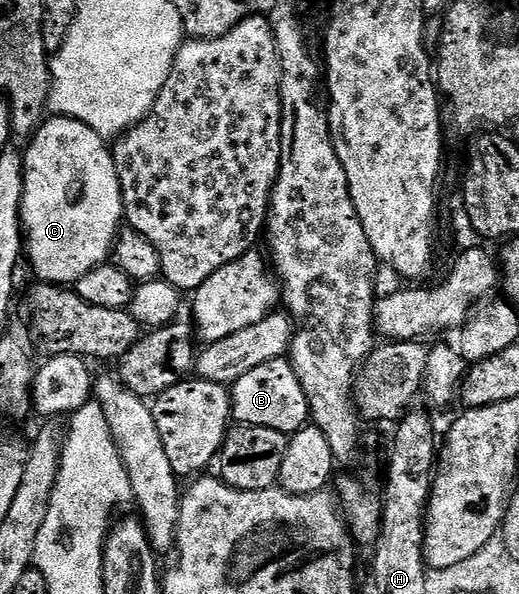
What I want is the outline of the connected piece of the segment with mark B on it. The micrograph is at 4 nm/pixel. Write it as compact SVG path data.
M288 358L267 361L267 365L259 365L259 369L251 369L231 387L231 415L238 424L259 425L267 429L279 429L284 435L292 436L294 431L301 430L310 422L307 393L303 393L303 385L299 385L299 377L295 377L295 369Z

